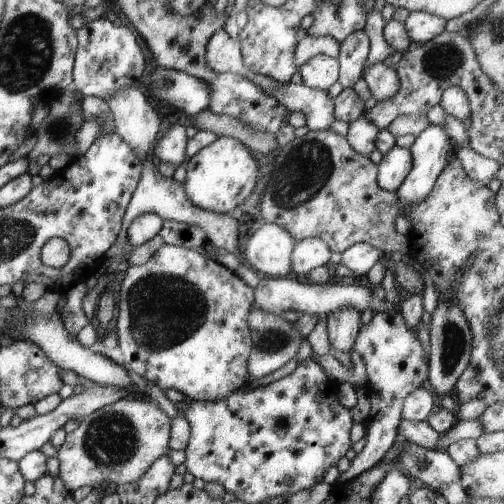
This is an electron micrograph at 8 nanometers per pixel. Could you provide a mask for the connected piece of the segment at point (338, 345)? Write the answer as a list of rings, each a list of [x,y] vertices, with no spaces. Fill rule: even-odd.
[[[342,308],[328,314],[327,331],[331,355],[334,352],[352,351],[352,344],[362,326],[360,316],[358,308]]]

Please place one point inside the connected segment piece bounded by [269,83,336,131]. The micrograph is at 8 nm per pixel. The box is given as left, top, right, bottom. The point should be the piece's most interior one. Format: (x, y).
(318, 106)

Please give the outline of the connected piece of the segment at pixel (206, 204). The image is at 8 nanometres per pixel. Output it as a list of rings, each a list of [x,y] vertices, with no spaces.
[[[228,136],[218,137],[200,149],[190,160],[187,160],[186,178],[183,182],[188,200],[204,210],[220,214],[231,211],[242,204],[254,190],[258,182],[259,164],[255,154],[240,140]]]

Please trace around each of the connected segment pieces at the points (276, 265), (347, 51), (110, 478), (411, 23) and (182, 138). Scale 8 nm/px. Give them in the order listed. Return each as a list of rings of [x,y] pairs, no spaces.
[[[266,223],[246,242],[244,257],[260,276],[288,277],[297,241],[281,226]]]
[[[365,29],[352,32],[340,43],[339,82],[344,89],[353,87],[363,78],[369,50],[370,40]]]
[[[124,397],[85,416],[80,426],[66,435],[59,447],[59,475],[64,486],[74,492],[82,486],[102,482],[132,484],[148,472],[154,462],[169,454],[172,420],[148,398]]]
[[[410,11],[404,26],[414,45],[428,42],[446,31],[447,20],[424,11]]]
[[[171,124],[166,132],[162,132],[155,148],[155,156],[164,164],[180,166],[186,161],[186,146],[188,144],[186,128],[180,124]]]

